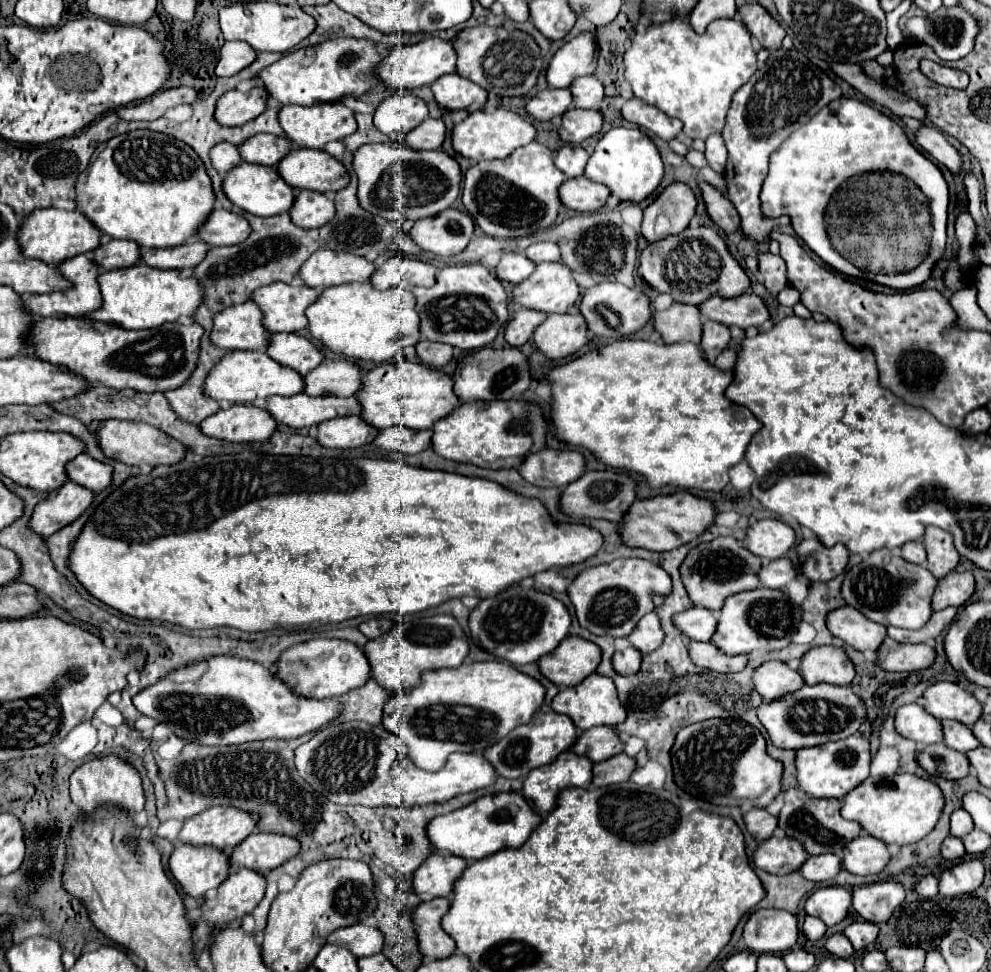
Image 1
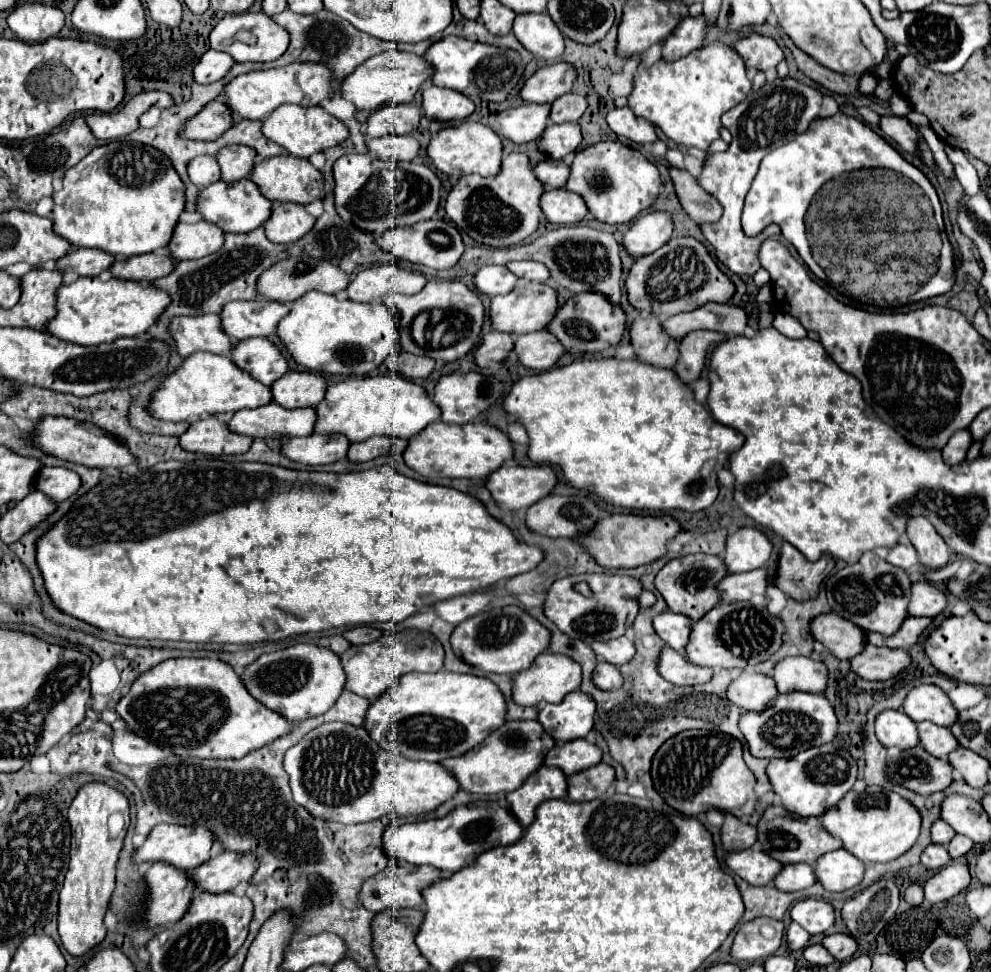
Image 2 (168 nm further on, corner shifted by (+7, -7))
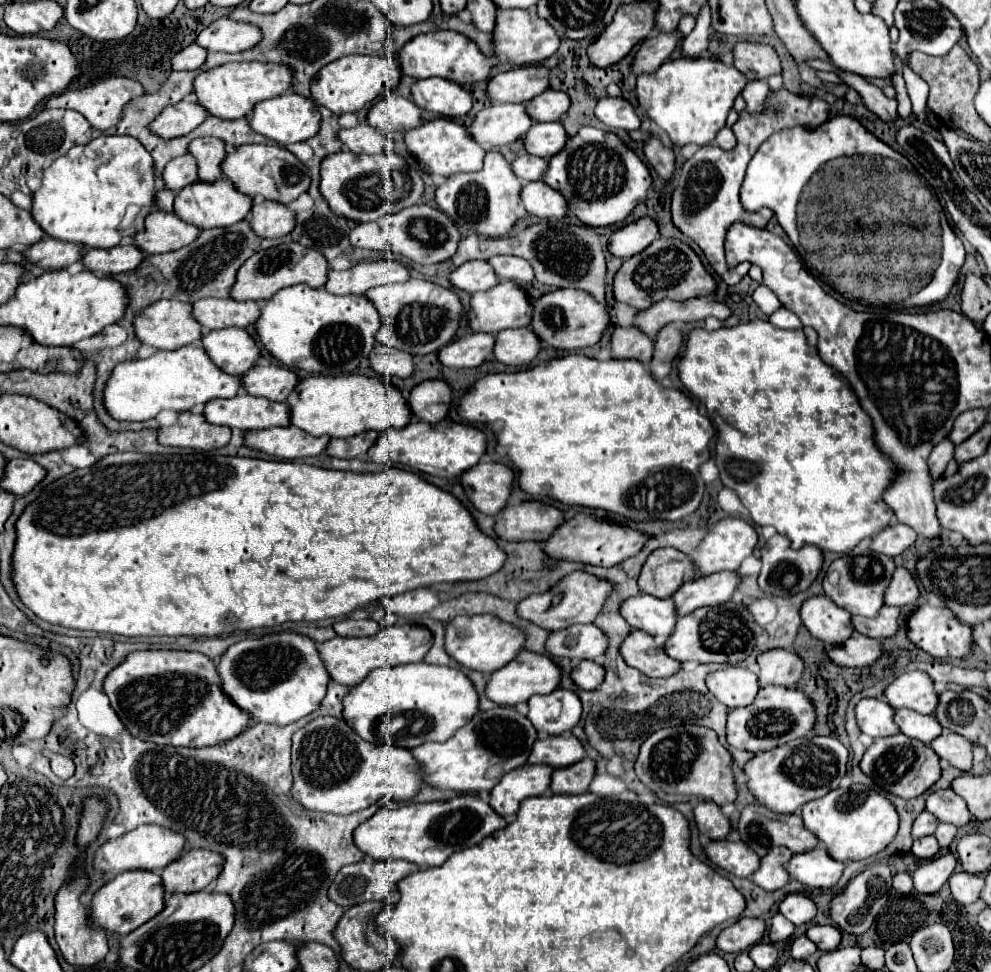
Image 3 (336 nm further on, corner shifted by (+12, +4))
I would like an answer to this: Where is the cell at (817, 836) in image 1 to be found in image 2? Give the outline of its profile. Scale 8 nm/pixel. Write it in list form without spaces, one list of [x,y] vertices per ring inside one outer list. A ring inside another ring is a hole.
[[[770,805],[762,819],[758,821],[758,841],[762,849],[778,859],[780,863],[816,863],[828,851],[840,849],[840,839],[832,837],[822,825],[818,817],[796,817],[788,813],[782,805]]]

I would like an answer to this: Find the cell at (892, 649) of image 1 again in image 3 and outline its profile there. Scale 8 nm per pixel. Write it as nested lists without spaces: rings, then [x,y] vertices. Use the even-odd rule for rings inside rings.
[[[853,632],[847,642],[827,648],[827,656],[839,666],[847,666],[847,668],[871,666],[881,656],[881,644],[873,638]]]

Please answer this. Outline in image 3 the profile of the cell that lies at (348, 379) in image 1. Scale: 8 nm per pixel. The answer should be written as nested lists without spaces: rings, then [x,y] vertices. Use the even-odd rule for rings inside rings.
[[[253,366],[251,370],[243,372],[239,380],[247,394],[267,398],[271,402],[285,402],[287,394],[291,394],[297,384],[297,376],[281,366]]]

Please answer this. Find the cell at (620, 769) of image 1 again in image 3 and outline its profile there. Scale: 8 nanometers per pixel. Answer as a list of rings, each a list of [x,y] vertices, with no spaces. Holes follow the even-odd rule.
[[[583,758],[565,768],[555,768],[551,776],[553,794],[583,794],[587,792],[589,782],[595,776],[595,762],[591,758]]]

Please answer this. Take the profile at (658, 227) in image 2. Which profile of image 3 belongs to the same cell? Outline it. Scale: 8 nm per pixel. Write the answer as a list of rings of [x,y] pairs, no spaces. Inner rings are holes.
[[[639,218],[619,230],[615,230],[609,238],[607,250],[615,258],[631,258],[643,252],[655,238],[659,238],[657,224],[651,218]]]

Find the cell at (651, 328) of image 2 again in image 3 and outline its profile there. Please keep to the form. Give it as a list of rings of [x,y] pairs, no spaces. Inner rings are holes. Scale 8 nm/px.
[[[615,328],[611,336],[611,358],[623,360],[639,360],[645,366],[651,362],[653,354],[653,340],[649,340],[641,330],[629,328]]]

